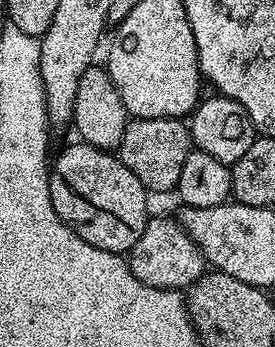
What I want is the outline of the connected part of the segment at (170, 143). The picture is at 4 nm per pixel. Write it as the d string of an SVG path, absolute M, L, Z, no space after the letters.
M150 117L149 119L129 118L126 133L122 133L122 141L118 148L120 160L142 181L149 193L156 191L175 192L178 177L182 174L182 165L186 157L194 150L192 133L184 119L170 117Z

